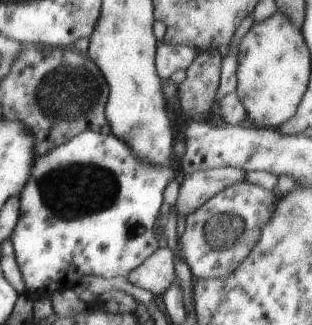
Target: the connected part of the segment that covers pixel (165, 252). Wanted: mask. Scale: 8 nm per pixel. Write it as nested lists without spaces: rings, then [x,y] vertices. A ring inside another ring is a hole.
[[[161,246],[141,266],[130,272],[127,280],[134,286],[149,290],[155,297],[162,296],[177,278],[173,268],[174,258],[174,251],[168,246]]]

